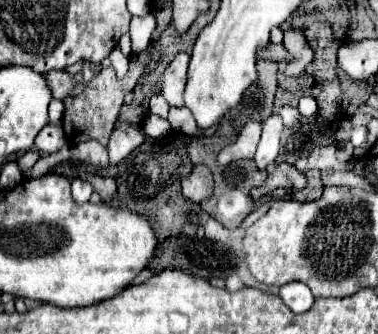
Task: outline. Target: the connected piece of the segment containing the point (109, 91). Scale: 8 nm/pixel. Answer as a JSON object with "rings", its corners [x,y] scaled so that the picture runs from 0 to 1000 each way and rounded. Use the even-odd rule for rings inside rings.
{"rings":[[[365,159],[365,165],[349,165],[344,171],[344,213],[328,237],[312,237],[307,231],[307,213],[296,201],[286,207],[265,207],[249,237],[238,249],[228,249],[222,272],[212,284],[196,284],[196,290],[180,290],[169,296],[169,350],[164,350],[164,380],[169,380],[169,398],[175,398],[175,422],[185,434],[206,434],[206,428],[222,428],[222,422],[259,422],[265,434],[286,434],[286,410],[302,386],[302,368],[307,368],[307,350],[317,338],[317,320],[328,314],[328,284],[344,278],[381,207],[392,183],[392,159]]]}

